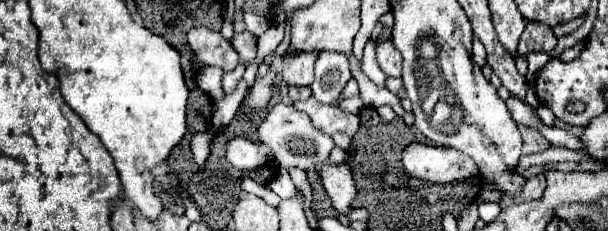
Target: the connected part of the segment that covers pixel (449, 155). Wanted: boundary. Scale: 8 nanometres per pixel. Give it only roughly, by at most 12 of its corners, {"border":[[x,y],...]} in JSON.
{"border":[[410,144],[406,174],[434,184],[482,180],[476,162],[452,148]]}

